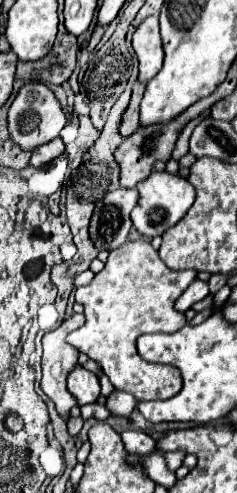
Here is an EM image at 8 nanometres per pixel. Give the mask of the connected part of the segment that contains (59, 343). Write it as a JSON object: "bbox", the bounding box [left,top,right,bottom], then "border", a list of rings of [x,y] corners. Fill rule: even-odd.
{"bbox":[40,314,84,420],"border":[[[74,314],[72,318],[64,320],[56,330],[44,334],[42,338],[44,354],[42,354],[40,388],[54,402],[56,412],[64,420],[70,418],[70,410],[76,406],[76,400],[72,400],[70,392],[66,392],[66,378],[70,370],[74,370],[74,366],[78,364],[78,354],[80,354],[76,348],[66,344],[66,336],[72,330],[80,328],[82,324],[84,316]]]}

